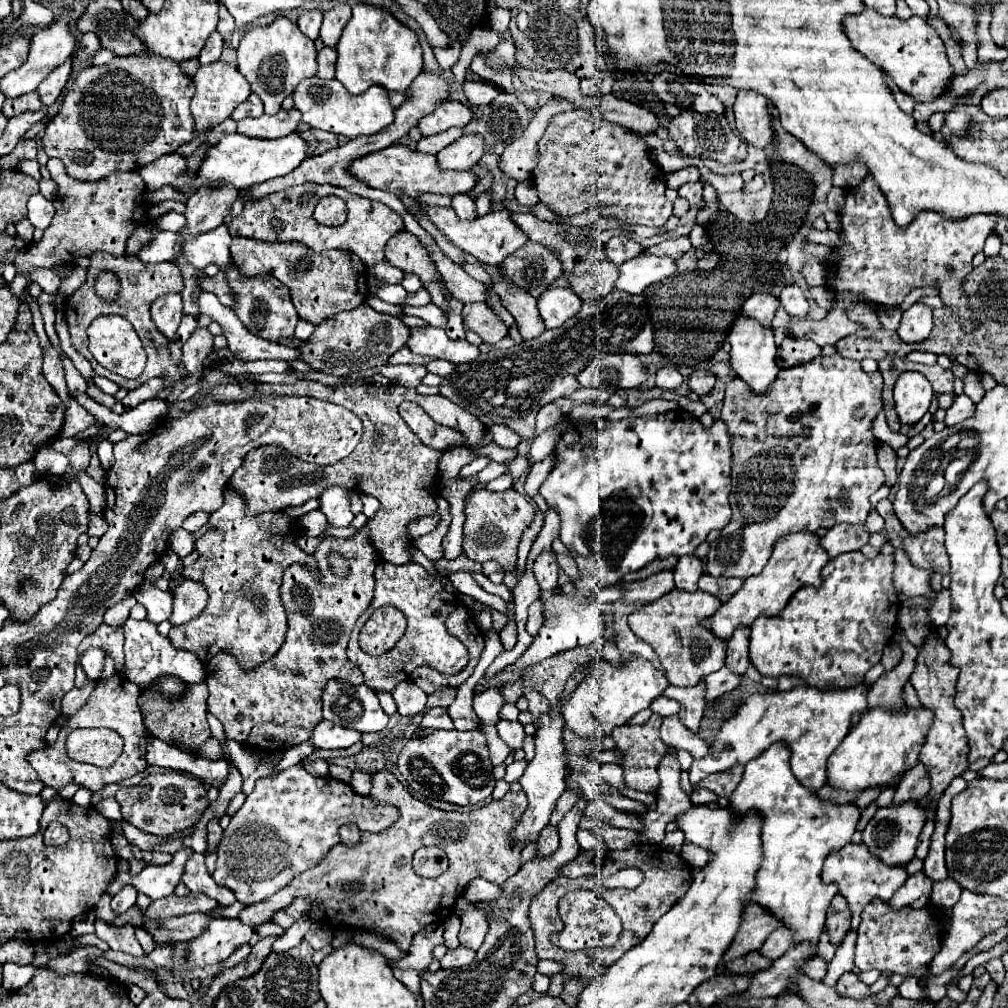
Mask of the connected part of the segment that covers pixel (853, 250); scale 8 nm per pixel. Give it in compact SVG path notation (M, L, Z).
M867 175L863 179L863 183L847 191L845 207L839 211L839 217L841 217L841 233L839 233L841 245L837 249L833 249L833 257L835 257L835 259L831 259L833 267L827 269L827 287L829 289L833 289L835 293L853 293L857 297L867 299L873 305L897 307L897 305L901 305L901 301L905 299L905 295L911 289L937 287L939 297L943 299L943 305L949 307L951 311L955 311L965 333L971 333L981 325L961 287L963 287L965 277L973 271L975 253L983 251L985 239L993 233L991 229L995 227L995 219L997 219L995 215L975 215L975 217L967 217L967 219L959 219L959 221L947 221L933 211L925 211L909 227L901 229L893 223L891 209L887 205L885 195L879 191L873 177Z

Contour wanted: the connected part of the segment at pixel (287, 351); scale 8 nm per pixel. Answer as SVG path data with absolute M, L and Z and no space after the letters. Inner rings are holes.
M203 291L199 295L199 309L201 313L211 315L223 327L223 335L227 337L229 349L237 359L245 359L245 361L257 361L257 359L297 361L299 359L299 353L295 353L293 347L277 345L259 337L253 337L247 331L247 327L239 321L239 317L229 307L223 307L213 293Z

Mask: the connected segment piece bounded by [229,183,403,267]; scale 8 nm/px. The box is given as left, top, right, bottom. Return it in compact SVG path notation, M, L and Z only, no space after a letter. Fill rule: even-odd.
M305 183L299 187L291 187L287 191L279 191L275 195L267 195L259 201L249 201L229 225L231 237L249 237L257 241L281 241L281 243L297 241L297 243L305 243L313 251L327 251L327 249L351 251L367 267L385 261L385 245L399 231L403 231L403 219L387 205L357 197L341 187L317 185L317 183ZM323 195L337 195L347 203L349 209L347 221L337 229L329 229L313 221L313 209Z

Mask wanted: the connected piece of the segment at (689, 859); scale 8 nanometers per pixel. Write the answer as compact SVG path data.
M685 843L683 845L683 851L681 851L681 857L683 861L689 865L689 867L705 867L709 861L711 861L711 853L703 847L695 847L691 843Z

